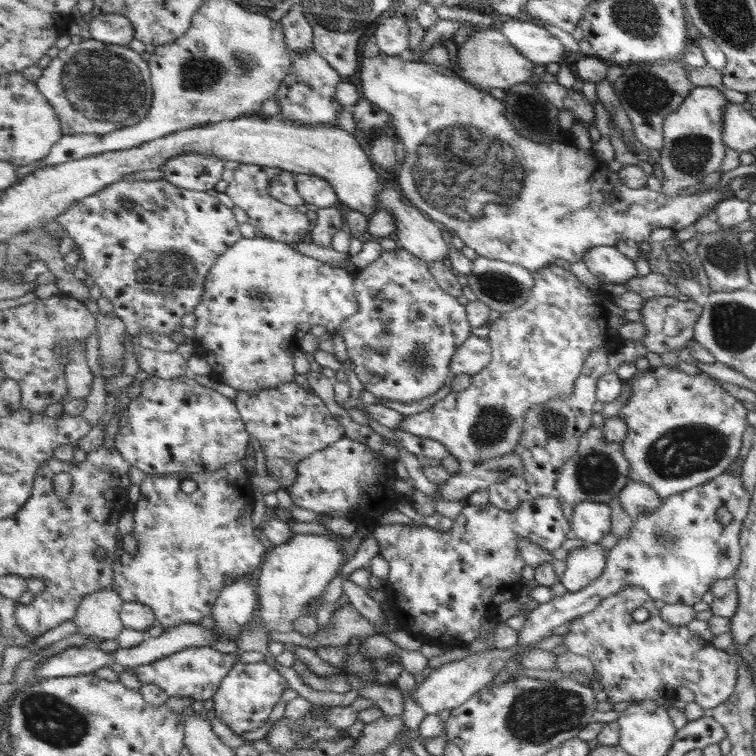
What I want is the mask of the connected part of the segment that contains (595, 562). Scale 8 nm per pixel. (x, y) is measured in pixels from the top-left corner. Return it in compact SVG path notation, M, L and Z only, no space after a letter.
M588 543L569 552L563 584L568 592L582 592L600 580L607 571L608 558L600 543Z

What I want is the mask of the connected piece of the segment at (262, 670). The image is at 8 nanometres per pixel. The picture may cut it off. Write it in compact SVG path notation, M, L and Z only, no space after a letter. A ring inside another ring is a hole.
M240 660L215 694L217 717L239 735L262 728L266 722L270 722L274 706L284 698L284 692L288 688L288 680L266 661L247 663Z

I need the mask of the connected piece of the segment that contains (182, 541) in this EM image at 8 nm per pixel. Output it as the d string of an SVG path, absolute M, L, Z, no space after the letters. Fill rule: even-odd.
M243 462L232 463L226 467L214 471L212 473L200 473L200 474L165 474L165 475L147 475L141 484L141 496L139 502L136 504L135 513L135 537L139 544L139 553L127 554L122 552L119 562L115 565L115 584L113 587L120 593L124 600L128 602L136 601L148 604L155 609L155 613L158 616L158 623L164 628L170 628L178 624L184 624L188 622L200 622L204 620L206 616L210 616L215 611L216 603L219 602L220 595L227 588L226 575L230 576L235 582L240 579L240 576L244 575L258 575L258 569L263 567L265 559L267 557L266 548L262 544L262 540L256 536L256 526L254 526L254 510L256 510L256 500L254 498L254 490L250 483L250 473L245 468ZM184 478L190 478L197 482L198 488L193 493L187 494L182 490L182 480Z

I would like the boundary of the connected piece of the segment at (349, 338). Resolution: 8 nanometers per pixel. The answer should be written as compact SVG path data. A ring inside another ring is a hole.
M403 247L385 251L376 262L356 272L355 293L360 301L360 311L346 319L339 332L345 339L349 358L363 386L379 399L407 403L424 400L444 388L453 372L452 361L460 347L473 335L474 326L468 306L442 290L428 268L428 261Z

